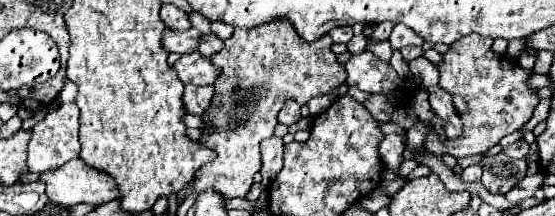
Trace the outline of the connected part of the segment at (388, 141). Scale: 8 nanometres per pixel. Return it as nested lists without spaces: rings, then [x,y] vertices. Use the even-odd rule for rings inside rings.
[[[396,133],[386,135],[378,145],[380,159],[386,161],[386,167],[390,167],[392,171],[398,171],[398,167],[402,163],[402,151],[404,151],[404,139]]]

